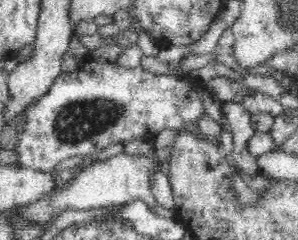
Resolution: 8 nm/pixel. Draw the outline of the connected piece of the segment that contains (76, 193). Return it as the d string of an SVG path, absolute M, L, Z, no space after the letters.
M119 154L107 158L106 161L95 162L88 168L81 167L69 184L63 189L51 193L39 202L21 207L24 219L36 221L36 223L48 223L51 219L71 209L85 212L87 209L99 209L111 205L129 203L131 201L143 201L153 212L162 211L162 206L156 201L151 188L151 177L159 170L158 161L153 154L148 156Z

